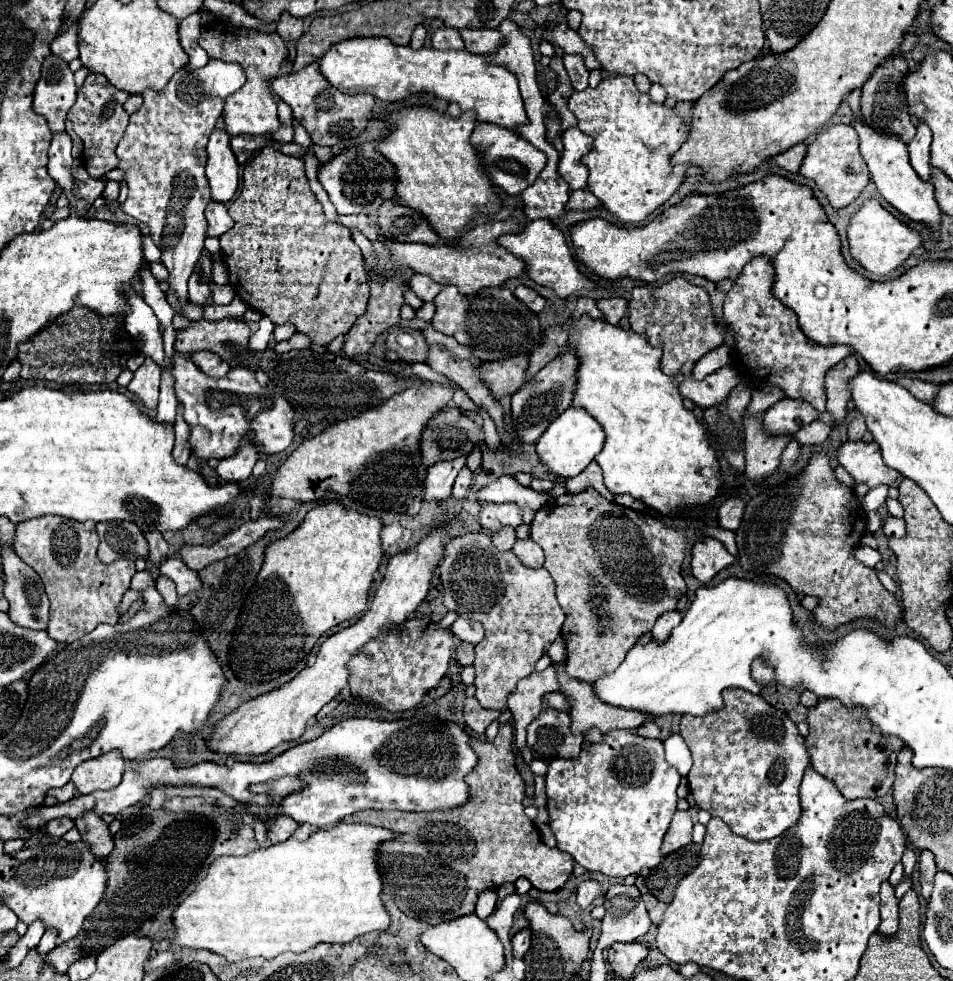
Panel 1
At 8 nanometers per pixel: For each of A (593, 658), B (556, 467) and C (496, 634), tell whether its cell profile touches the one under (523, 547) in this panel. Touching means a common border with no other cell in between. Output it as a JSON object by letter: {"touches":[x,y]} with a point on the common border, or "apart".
{"A":{"touches":[540,547]},"B":"apart","C":{"touches":[523,563]}}

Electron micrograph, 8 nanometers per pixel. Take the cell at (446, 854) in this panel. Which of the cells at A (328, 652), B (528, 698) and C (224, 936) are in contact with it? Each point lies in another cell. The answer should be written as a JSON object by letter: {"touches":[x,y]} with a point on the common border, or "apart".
{"A":"apart","B":{"touches":[513,736]},"C":{"touches":[377,850]}}

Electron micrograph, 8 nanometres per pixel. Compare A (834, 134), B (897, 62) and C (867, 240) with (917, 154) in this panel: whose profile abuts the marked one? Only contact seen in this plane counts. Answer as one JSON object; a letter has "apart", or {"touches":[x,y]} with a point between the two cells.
{"A":"apart","B":{"touches":[915,132]},"C":"apart"}

